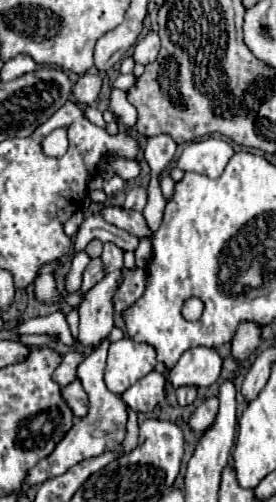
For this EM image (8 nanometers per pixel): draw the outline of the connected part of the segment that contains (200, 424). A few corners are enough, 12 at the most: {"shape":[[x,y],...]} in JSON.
{"shape":[[207,398],[189,418],[197,436],[213,426],[219,410],[217,398]]}

